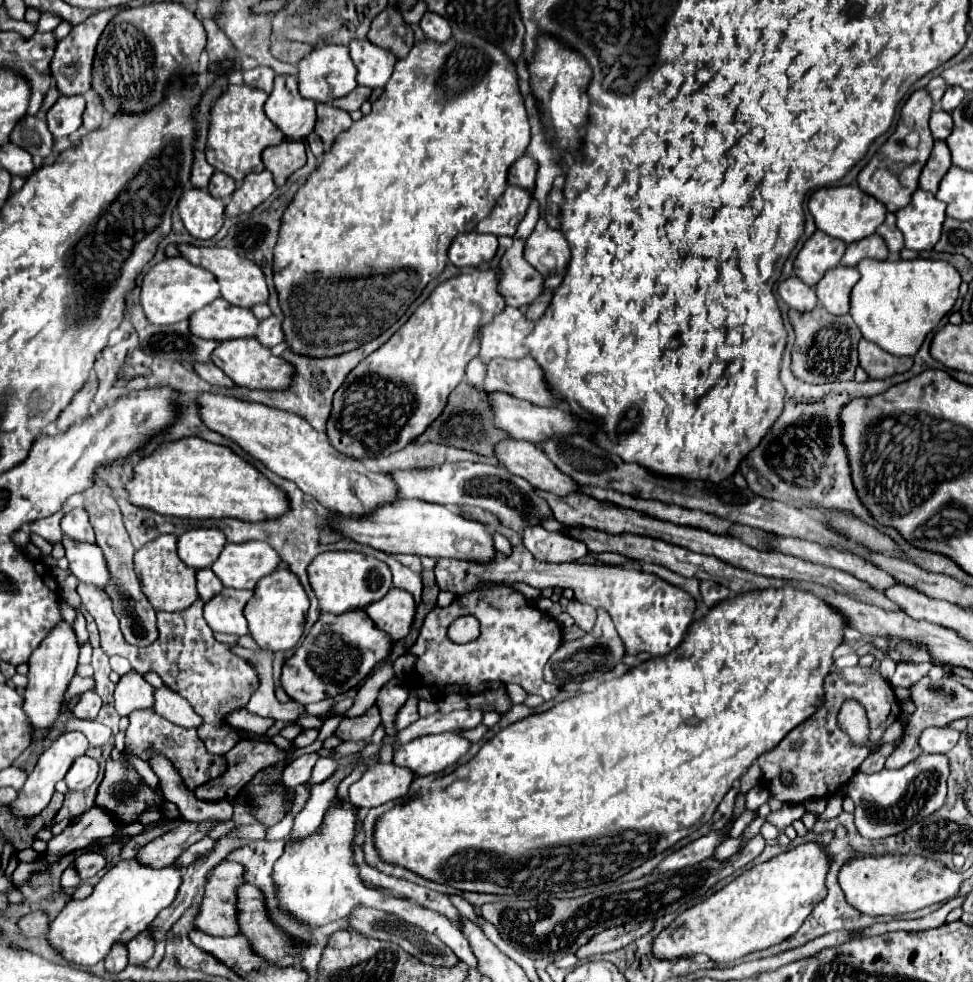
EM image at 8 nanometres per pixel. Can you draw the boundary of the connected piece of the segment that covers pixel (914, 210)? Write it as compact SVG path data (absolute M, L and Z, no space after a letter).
M916 190L912 202L896 212L896 224L904 234L906 248L932 250L940 240L942 224L946 220L946 202L936 200L934 194Z

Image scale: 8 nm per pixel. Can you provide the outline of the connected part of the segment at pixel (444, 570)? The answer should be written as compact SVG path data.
M522 544L512 546L512 554L504 556L496 550L492 562L472 562L460 558L436 558L434 566L436 584L440 590L448 590L454 596L464 596L486 584L504 584L512 586L516 582L524 582L538 590L548 586L552 588L572 588L574 598L578 602L590 604L594 608L602 608L610 614L620 638L624 640L628 654L648 652L652 656L664 656L672 652L688 634L692 626L692 616L696 610L694 598L678 586L672 586L658 578L656 574L626 570L608 564L548 564L538 562Z

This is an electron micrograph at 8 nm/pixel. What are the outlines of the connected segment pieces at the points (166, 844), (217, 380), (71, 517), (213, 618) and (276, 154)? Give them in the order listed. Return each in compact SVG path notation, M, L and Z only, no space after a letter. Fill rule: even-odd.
M182 820L174 830L148 842L136 854L136 860L150 868L170 866L174 864L176 856L182 854L182 850L186 850L188 846L204 838L212 826L216 826L216 822L184 822Z
M194 362L192 368L196 370L196 374L198 374L200 378L204 378L206 382L210 382L210 384L214 384L214 386L234 386L232 380L230 380L220 368L216 368L216 366L212 366L212 364Z
M66 508L62 520L60 520L60 528L64 534L68 534L70 538L76 538L78 542L94 542L94 534L92 534L92 526L88 522L88 512L84 508Z
M224 588L216 598L204 604L204 618L208 626L216 632L246 636L248 622L242 614L246 602L252 598L250 590Z
M282 140L262 152L262 162L268 170L272 170L276 186L284 186L288 176L306 164L306 148L302 142Z

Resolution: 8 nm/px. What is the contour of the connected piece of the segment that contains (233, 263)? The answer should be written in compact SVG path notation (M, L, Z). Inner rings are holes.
M182 242L182 244L178 244L178 252L188 262L192 262L196 266L202 266L204 270L214 274L214 278L220 284L220 294L230 304L242 306L242 308L250 308L254 304L260 304L260 302L268 300L268 286L266 286L266 278L264 278L262 270L254 262L250 262L248 258L238 256L234 250L218 248L218 246L214 246L214 248L198 248L198 246Z

